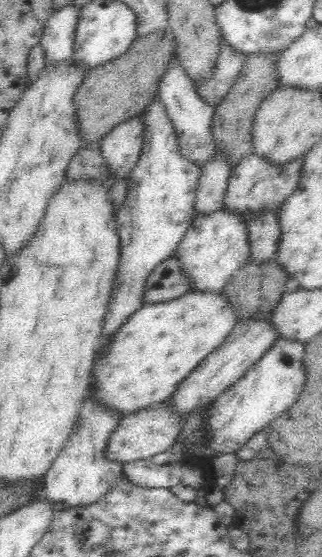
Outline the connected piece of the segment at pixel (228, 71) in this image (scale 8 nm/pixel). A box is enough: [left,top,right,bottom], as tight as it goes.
[195,34,247,107]

